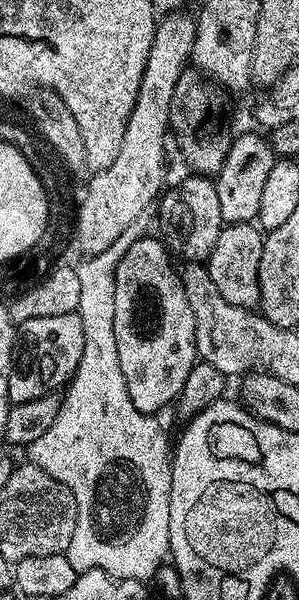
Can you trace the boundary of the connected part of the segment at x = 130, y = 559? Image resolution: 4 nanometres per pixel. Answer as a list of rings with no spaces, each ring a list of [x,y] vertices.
[[[148,215],[135,218],[135,222],[131,222],[131,226],[127,226],[127,230],[123,230],[123,234],[119,234],[119,238],[115,238],[115,242],[111,242],[111,246],[107,246],[107,250],[99,250],[99,254],[88,257],[85,263],[89,264],[80,265],[81,289],[79,290],[77,313],[83,322],[83,358],[79,358],[77,371],[73,373],[71,383],[64,389],[59,414],[55,414],[55,422],[51,422],[51,426],[47,429],[47,434],[43,434],[43,438],[27,445],[28,463],[39,466],[39,470],[51,474],[51,478],[55,478],[55,482],[63,482],[63,486],[67,486],[67,490],[71,490],[71,494],[75,494],[77,503],[75,534],[71,538],[71,546],[67,546],[67,550],[63,553],[67,562],[71,562],[71,566],[75,566],[75,570],[79,574],[92,568],[98,568],[100,572],[107,573],[114,580],[139,580],[142,582],[152,581],[169,556],[169,527],[171,526],[169,495],[171,494],[171,470],[173,469],[171,440],[165,437],[165,432],[161,429],[160,422],[157,421],[160,419],[148,412],[135,410],[135,402],[131,402],[131,394],[127,394],[127,382],[123,382],[123,370],[119,370],[119,346],[115,346],[115,274],[113,270],[119,266],[123,254],[127,254],[127,250],[131,250],[131,246],[135,246],[135,242],[150,231],[149,224],[151,228],[151,220]]]

